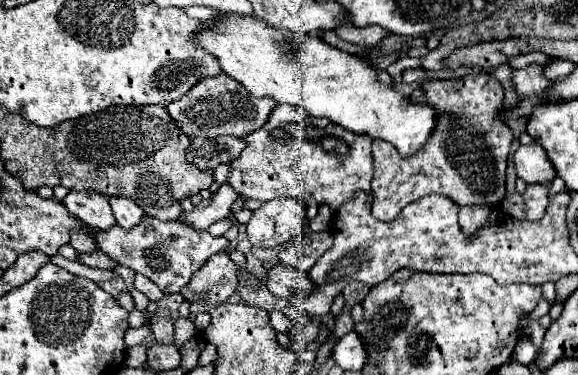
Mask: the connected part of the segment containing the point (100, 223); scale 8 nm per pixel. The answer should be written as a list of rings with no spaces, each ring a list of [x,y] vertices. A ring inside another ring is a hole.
[[[70,191],[62,199],[62,205],[90,231],[108,231],[116,225],[108,197],[96,191]]]

